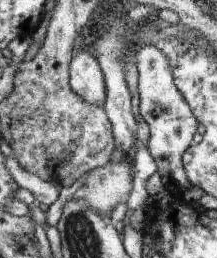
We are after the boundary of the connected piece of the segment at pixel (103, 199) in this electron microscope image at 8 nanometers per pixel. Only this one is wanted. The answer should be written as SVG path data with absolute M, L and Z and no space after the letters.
M119 156L113 163L89 172L78 196L104 214L121 202L127 201L132 190L132 164L130 159Z

